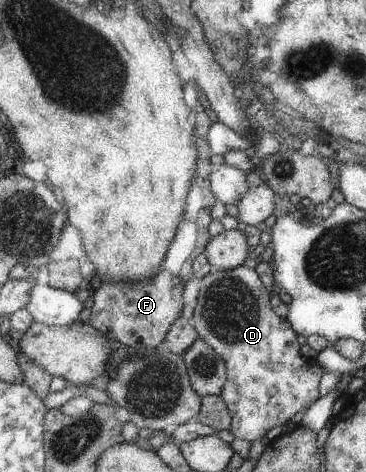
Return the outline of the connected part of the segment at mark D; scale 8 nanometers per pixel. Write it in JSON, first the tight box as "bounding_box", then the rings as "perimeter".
{"bounding_box":[191,266,327,442],"perimeter":[[[240,266],[231,270],[212,270],[200,282],[201,293],[191,319],[194,327],[214,351],[224,359],[228,381],[222,391],[233,417],[230,431],[234,437],[249,442],[264,437],[270,429],[292,421],[298,413],[306,411],[321,397],[320,383],[327,372],[315,359],[306,359],[300,353],[298,333],[288,318],[274,313],[270,305],[270,293],[261,274],[255,269]]]}

